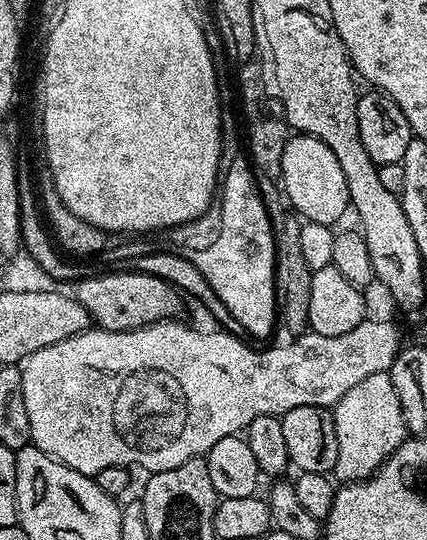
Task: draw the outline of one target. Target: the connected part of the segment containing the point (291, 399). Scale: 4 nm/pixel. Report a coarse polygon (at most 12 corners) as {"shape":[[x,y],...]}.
{"shape":[[387,319],[258,351],[160,321],[21,364],[31,443],[147,473],[334,408]]}

